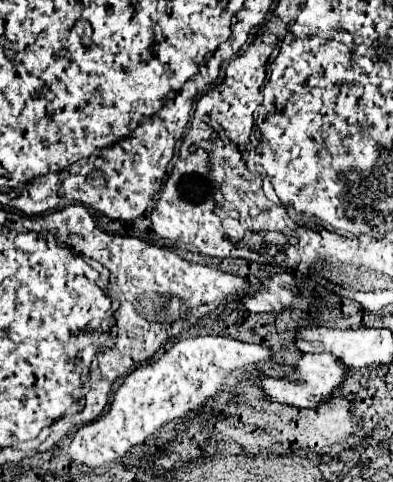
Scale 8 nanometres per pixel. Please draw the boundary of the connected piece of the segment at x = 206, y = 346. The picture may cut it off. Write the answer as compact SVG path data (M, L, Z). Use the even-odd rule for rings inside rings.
M199 336L179 340L157 362L133 370L113 396L111 410L85 424L75 434L69 456L77 464L105 466L119 460L129 448L141 444L165 422L197 410L207 396L221 390L225 378L243 366L271 360L271 350L222 336Z

